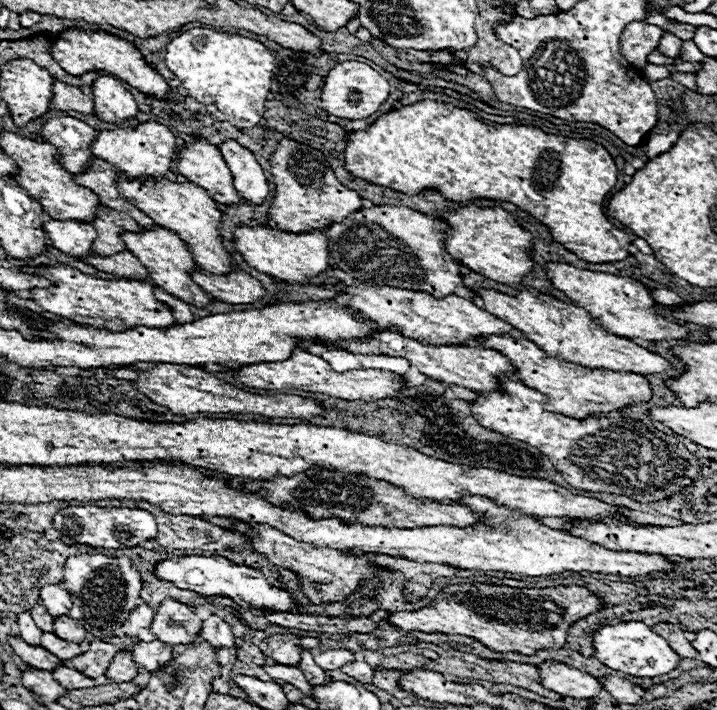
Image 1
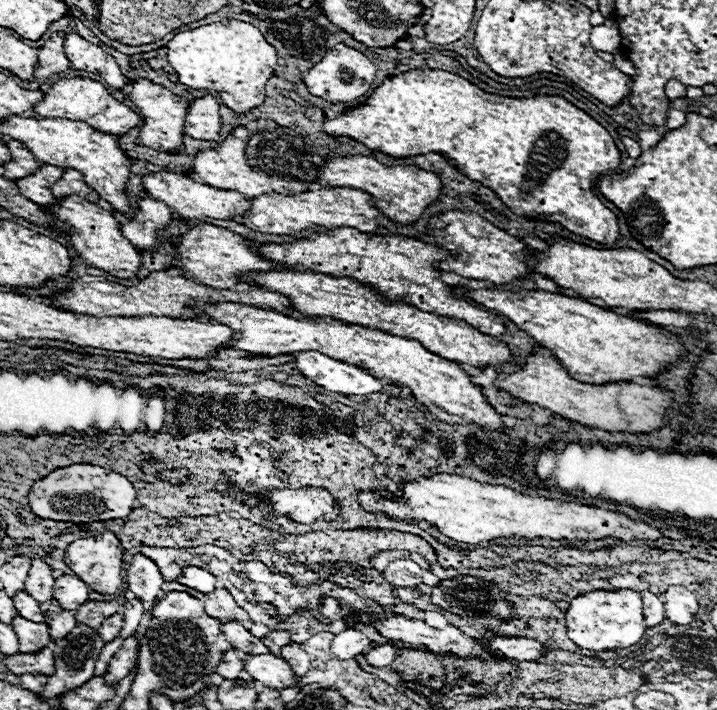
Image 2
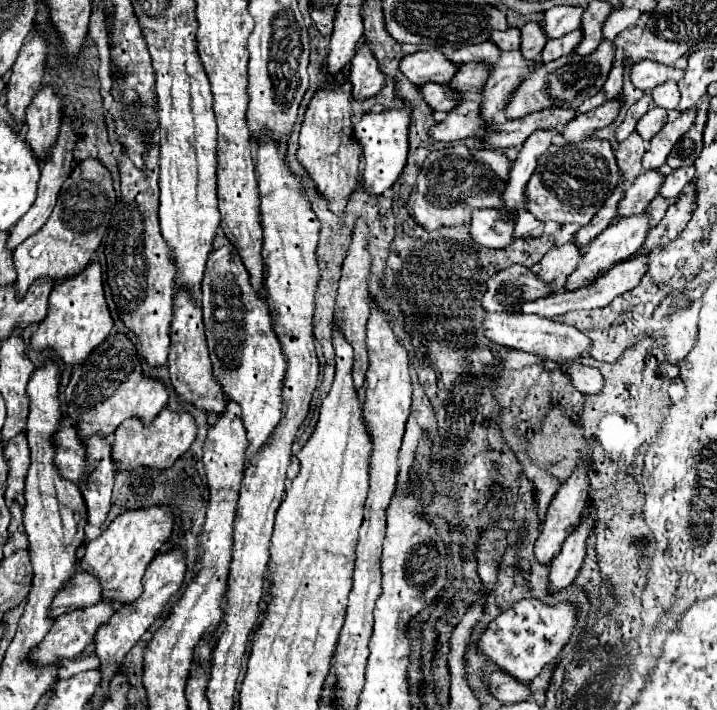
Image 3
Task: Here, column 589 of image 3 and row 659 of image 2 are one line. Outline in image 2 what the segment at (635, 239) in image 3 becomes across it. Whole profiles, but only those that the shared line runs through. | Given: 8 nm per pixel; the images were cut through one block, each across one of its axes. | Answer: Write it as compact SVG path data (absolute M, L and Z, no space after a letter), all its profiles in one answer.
M248 654L244 658L244 666L246 666L244 670L266 688L284 690L284 688L294 688L298 684L298 676L294 680L294 670L284 658L272 654L264 656Z

